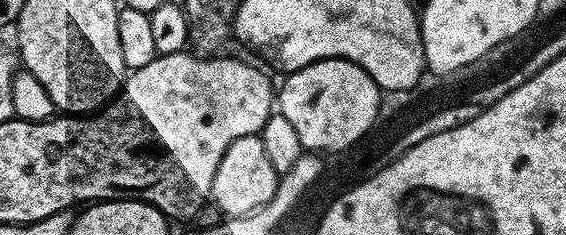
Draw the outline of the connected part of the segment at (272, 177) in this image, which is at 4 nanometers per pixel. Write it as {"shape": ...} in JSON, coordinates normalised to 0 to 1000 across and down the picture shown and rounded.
{"shape":[[[451,566],[429,574],[429,591],[415,591],[415,609],[394,643],[394,677],[387,677],[387,719],[380,728],[369,838],[399,928],[433,923],[463,889],[482,843],[491,766],[493,740],[486,711],[479,711],[479,677],[472,677],[461,579]]]}

